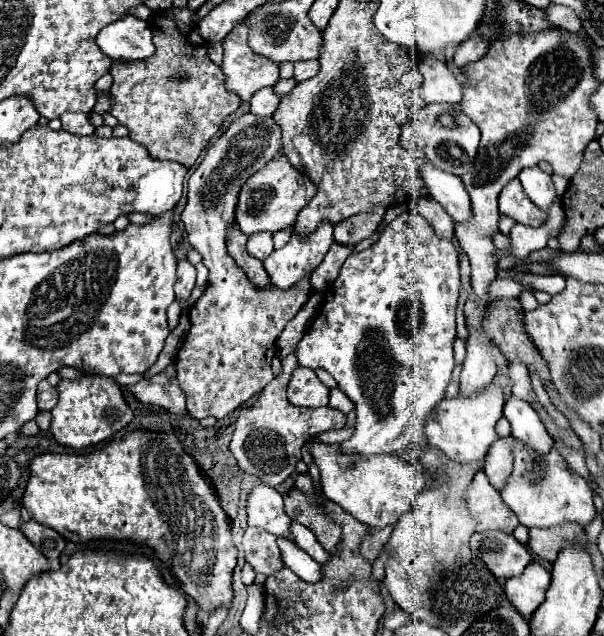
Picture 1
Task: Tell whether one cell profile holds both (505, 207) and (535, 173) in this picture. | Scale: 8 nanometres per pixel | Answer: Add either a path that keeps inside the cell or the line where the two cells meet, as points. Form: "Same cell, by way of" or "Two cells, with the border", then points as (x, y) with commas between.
Two cells, with the border (518, 177), (518, 180), (520, 180), (524, 187), (524, 192), (530, 197), (530, 200), (547, 215)

